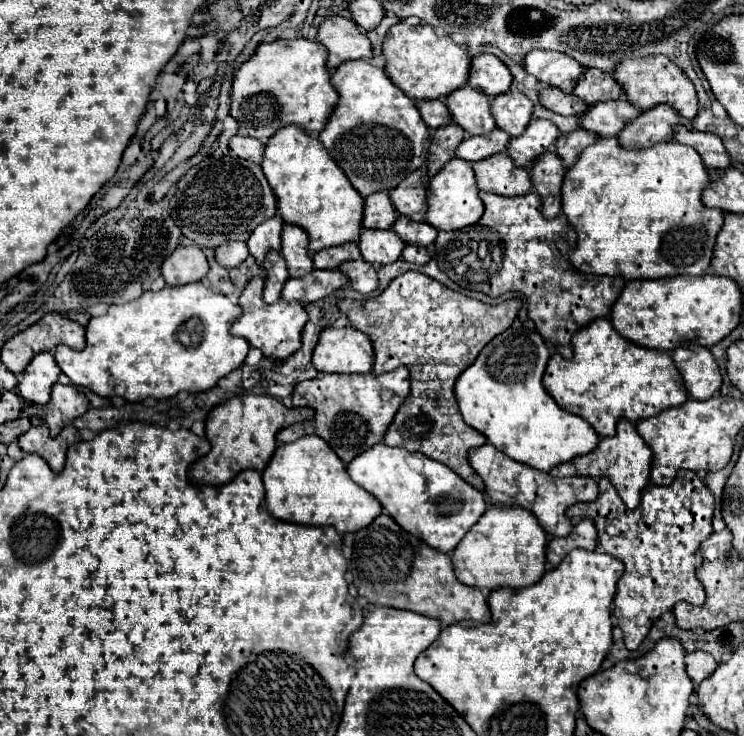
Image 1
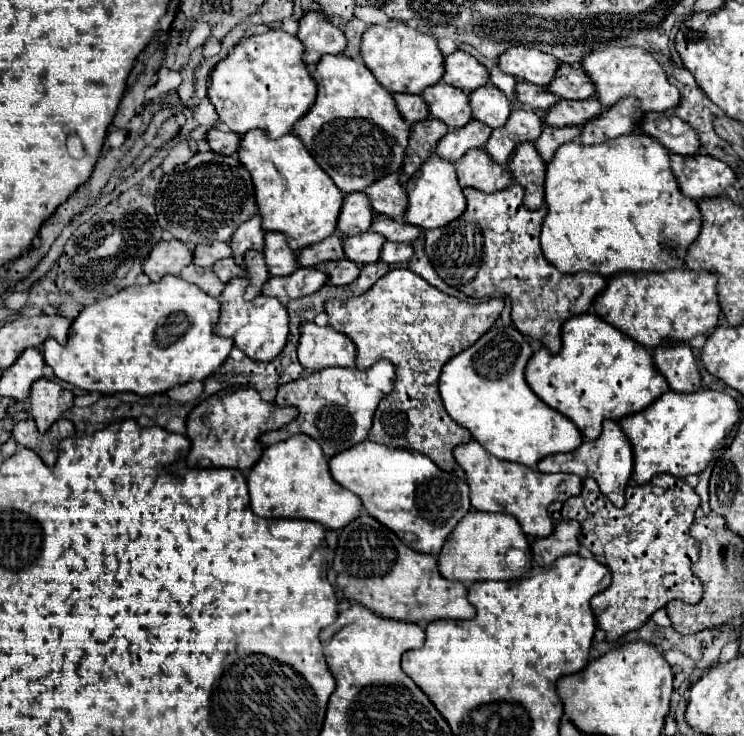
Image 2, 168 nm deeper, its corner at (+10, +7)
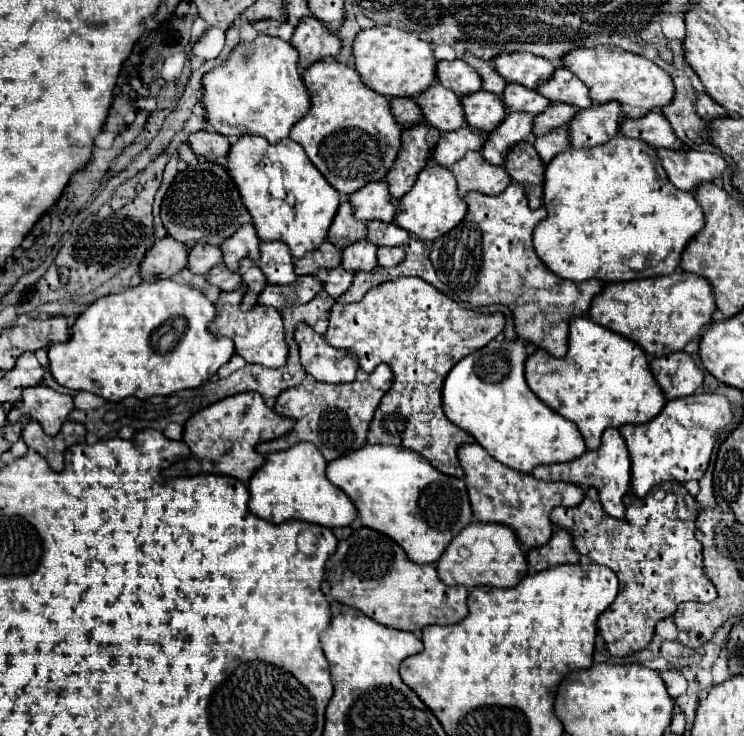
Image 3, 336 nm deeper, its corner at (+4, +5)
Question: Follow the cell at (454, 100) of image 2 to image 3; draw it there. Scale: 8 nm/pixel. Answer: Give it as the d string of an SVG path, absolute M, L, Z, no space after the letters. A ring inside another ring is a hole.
M430 86L416 98L416 102L426 118L426 124L434 126L436 130L452 132L464 126L464 110L460 106L460 98L444 86Z

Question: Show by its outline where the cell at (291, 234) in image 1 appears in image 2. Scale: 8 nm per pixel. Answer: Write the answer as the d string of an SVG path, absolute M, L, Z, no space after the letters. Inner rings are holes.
M266 232L264 258L272 276L288 276L298 268L296 252L288 248L288 240L282 232Z

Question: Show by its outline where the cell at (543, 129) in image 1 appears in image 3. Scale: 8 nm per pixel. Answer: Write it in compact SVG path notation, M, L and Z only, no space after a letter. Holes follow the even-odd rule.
M508 112L506 120L492 130L480 150L486 162L494 166L502 166L506 152L514 148L522 140L532 140L532 126L534 126L534 114L526 112Z

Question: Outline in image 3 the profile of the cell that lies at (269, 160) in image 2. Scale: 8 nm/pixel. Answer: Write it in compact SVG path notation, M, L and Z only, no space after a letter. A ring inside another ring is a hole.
M242 136L230 146L224 166L230 178L234 178L262 242L282 240L288 244L292 258L302 258L326 240L332 218L340 206L340 194L326 182L318 168L314 168L304 148L294 140L286 138L278 144L268 144L260 136Z

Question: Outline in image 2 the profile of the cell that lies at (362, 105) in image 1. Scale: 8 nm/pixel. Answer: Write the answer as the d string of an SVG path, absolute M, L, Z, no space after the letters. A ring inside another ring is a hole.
M344 54L338 56L322 56L316 64L312 78L318 84L318 96L310 112L296 122L294 134L304 142L308 152L314 156L314 160L324 168L324 172L334 180L334 184L344 192L362 192L376 180L400 172L406 146L410 138L410 124L402 120L396 102L388 90L382 88L382 84L374 78L374 74L366 68L366 64L356 62Z

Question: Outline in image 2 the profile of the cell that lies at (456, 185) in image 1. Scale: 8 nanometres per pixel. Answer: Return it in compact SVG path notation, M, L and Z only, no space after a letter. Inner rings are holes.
M436 154L430 156L422 164L422 168L408 180L406 194L408 194L408 210L404 214L404 222L420 226L424 230L446 226L448 222L456 220L466 208L466 198L464 198L462 188L458 184L454 164L436 156Z

